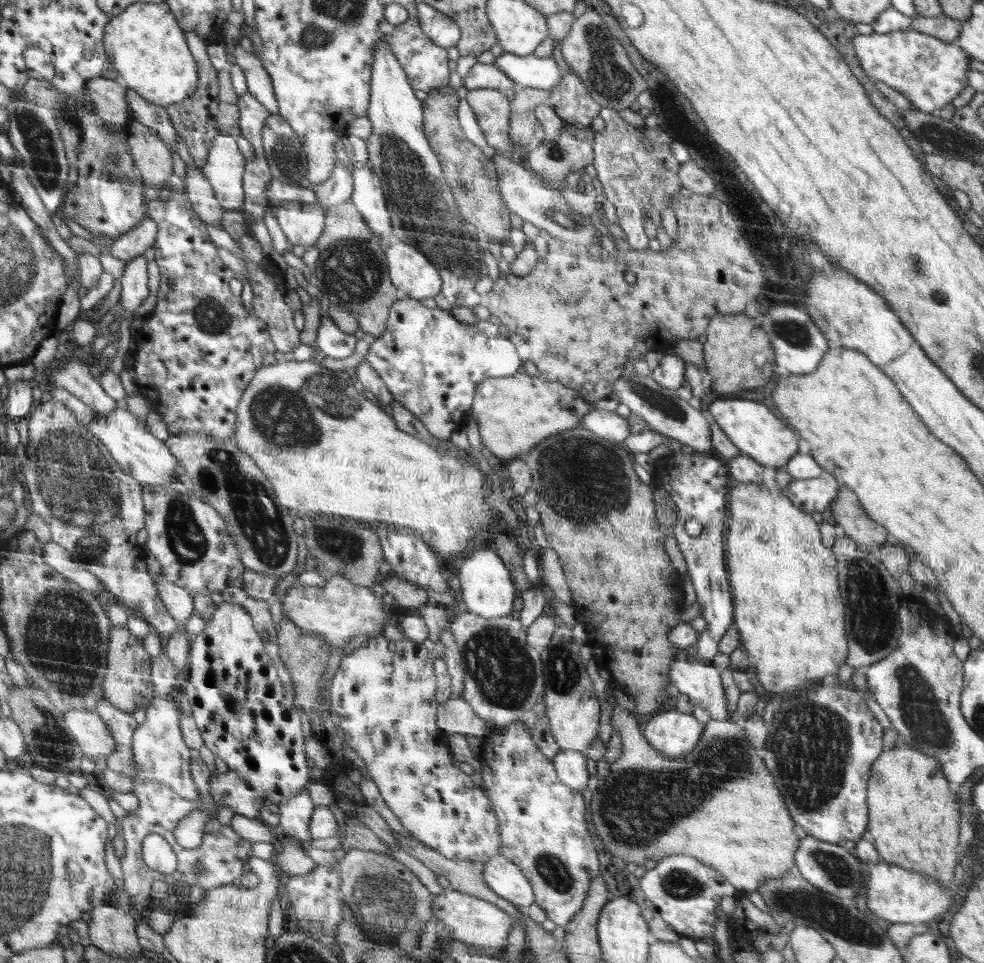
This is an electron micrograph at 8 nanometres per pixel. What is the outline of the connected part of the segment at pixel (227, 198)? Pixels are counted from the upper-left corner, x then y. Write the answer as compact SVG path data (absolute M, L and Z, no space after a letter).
M237 130L221 135L216 140L209 162L202 169L211 180L224 209L240 211L246 198L243 191L246 158L240 149Z

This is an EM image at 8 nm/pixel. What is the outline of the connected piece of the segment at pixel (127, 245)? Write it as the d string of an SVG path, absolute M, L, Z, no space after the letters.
M146 217L142 225L138 225L135 230L127 232L120 240L110 246L110 253L126 262L138 258L150 248L154 248L159 238L160 225L152 219Z

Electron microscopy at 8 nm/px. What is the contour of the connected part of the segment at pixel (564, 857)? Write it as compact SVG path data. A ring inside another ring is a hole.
M516 720L507 727L485 735L481 742L481 779L490 792L492 808L496 812L502 845L499 854L515 862L526 874L534 888L535 902L544 909L547 918L566 927L583 908L591 883L598 876L598 854L586 828L586 806L580 790L564 784L555 771L554 760L544 756L523 721Z

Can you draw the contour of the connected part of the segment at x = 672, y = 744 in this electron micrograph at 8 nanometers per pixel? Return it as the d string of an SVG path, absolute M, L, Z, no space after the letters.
M672 706L650 720L644 728L647 740L664 756L676 759L692 752L706 730L692 713L683 713Z

